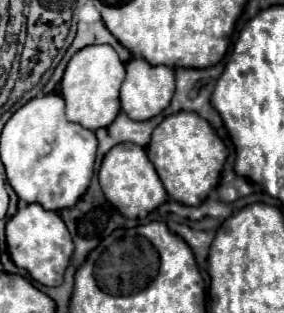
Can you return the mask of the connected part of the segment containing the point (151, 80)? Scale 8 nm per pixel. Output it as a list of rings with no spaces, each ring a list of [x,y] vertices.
[[[143,58],[129,60],[127,78],[121,86],[121,110],[131,120],[149,120],[161,114],[175,92],[173,70],[151,66]]]

